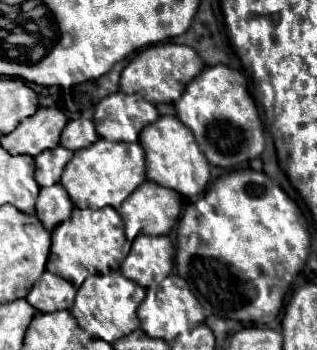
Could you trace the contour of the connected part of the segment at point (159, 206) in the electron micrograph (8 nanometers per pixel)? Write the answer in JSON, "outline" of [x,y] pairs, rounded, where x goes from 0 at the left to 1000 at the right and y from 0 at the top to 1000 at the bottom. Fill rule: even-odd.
{"outline":[[[457,514],[375,594],[401,686],[423,686],[432,669],[533,669],[565,629],[571,577],[577,566],[552,543]]]}

